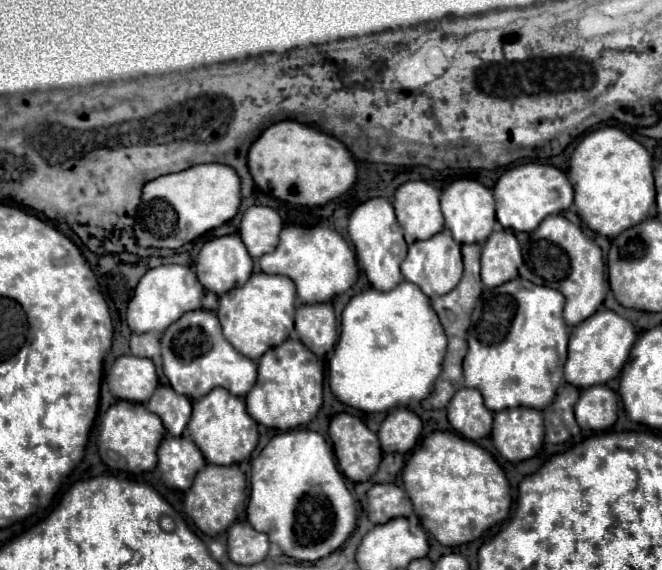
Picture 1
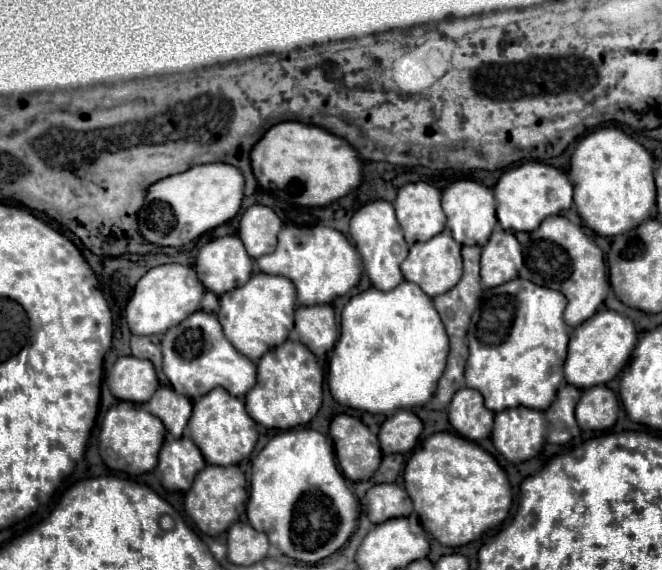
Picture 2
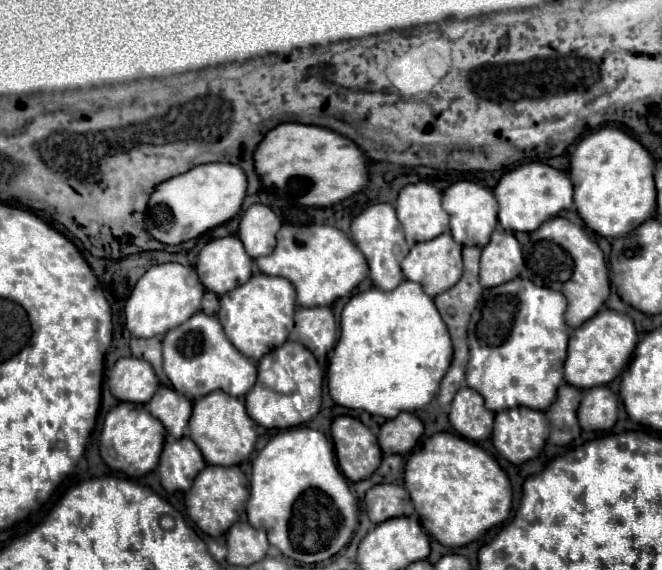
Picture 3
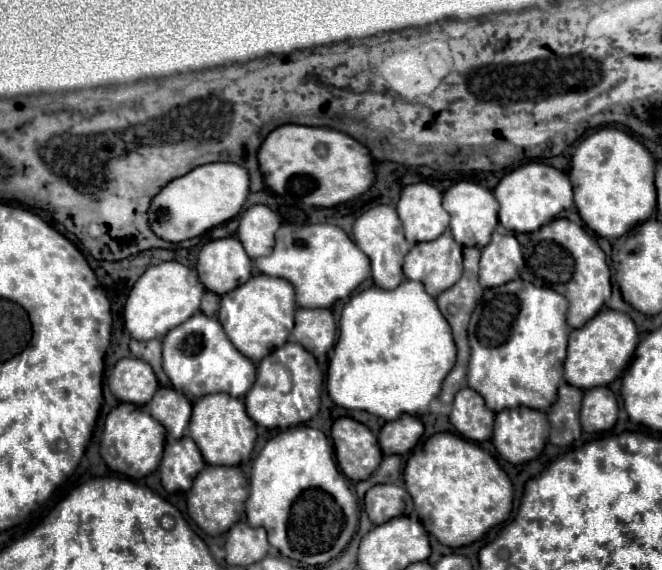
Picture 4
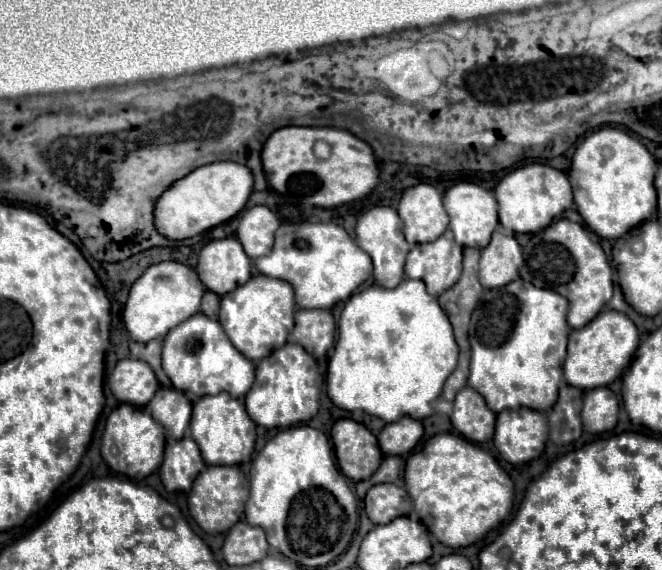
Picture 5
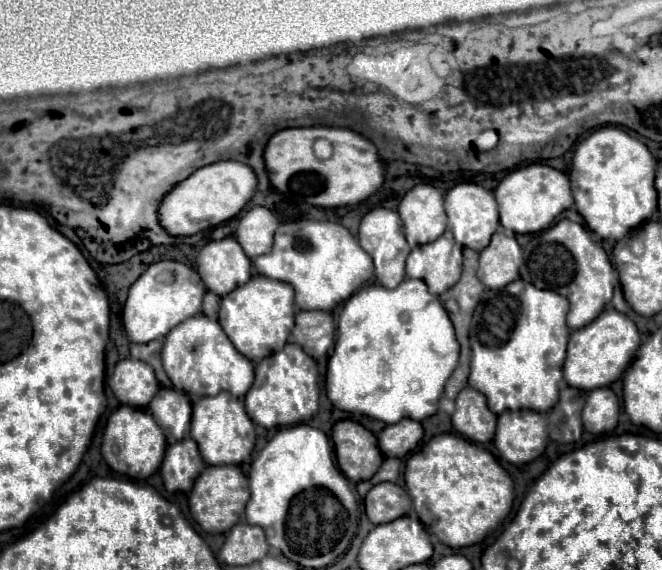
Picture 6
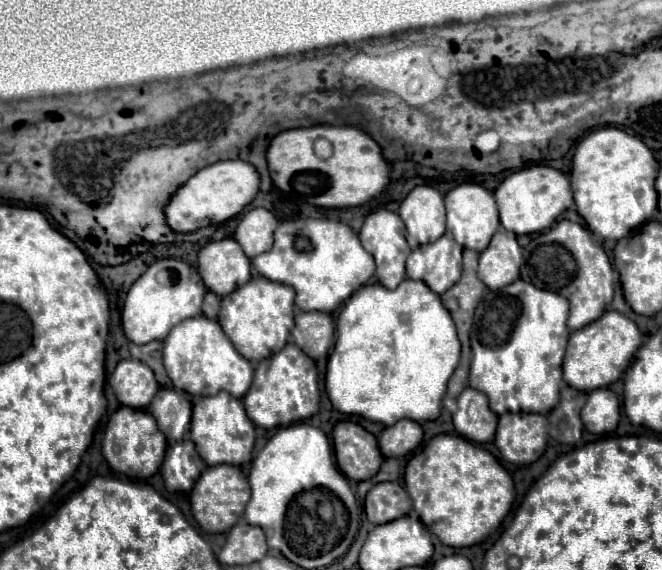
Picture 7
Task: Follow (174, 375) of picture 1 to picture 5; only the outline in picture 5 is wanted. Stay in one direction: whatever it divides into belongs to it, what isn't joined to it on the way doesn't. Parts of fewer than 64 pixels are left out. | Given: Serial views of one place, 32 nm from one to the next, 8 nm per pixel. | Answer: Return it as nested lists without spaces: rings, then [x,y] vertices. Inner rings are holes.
[[[196,314],[192,320],[186,320],[168,332],[162,348],[162,368],[172,380],[172,386],[188,396],[228,392],[230,396],[244,398],[254,380],[254,364],[236,352],[220,322],[204,314]]]

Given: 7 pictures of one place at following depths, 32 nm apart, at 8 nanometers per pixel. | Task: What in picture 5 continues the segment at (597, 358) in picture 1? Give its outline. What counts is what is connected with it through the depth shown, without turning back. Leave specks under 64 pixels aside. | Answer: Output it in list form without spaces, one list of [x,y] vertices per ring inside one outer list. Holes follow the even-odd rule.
[[[602,310],[584,328],[570,332],[568,356],[564,362],[564,378],[570,386],[576,386],[580,390],[608,386],[630,364],[636,348],[638,348],[638,330],[634,322],[622,312]]]

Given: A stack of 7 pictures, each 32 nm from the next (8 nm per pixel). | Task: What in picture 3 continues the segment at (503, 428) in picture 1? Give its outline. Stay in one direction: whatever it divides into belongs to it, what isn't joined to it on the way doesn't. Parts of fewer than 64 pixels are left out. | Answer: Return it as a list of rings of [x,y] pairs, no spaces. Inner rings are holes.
[[[520,406],[496,414],[492,444],[508,462],[522,464],[540,454],[546,432],[544,412]]]

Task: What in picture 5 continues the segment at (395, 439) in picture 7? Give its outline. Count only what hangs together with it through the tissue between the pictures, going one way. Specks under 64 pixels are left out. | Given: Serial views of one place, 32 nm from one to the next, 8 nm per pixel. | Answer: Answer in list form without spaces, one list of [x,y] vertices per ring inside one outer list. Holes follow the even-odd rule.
[[[402,416],[398,422],[386,424],[382,428],[382,432],[378,434],[378,444],[384,456],[390,456],[390,454],[402,456],[402,454],[408,454],[418,444],[422,434],[424,434],[424,428],[420,420]]]

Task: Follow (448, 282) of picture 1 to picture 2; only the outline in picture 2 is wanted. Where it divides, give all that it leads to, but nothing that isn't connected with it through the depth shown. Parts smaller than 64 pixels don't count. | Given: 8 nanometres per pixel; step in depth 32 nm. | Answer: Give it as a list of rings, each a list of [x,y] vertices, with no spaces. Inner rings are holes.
[[[440,232],[426,242],[408,245],[410,246],[408,256],[400,266],[402,274],[408,282],[418,284],[430,298],[434,298],[438,294],[444,294],[458,284],[458,280],[463,273],[463,261],[460,258],[460,244],[456,244],[450,234]]]

